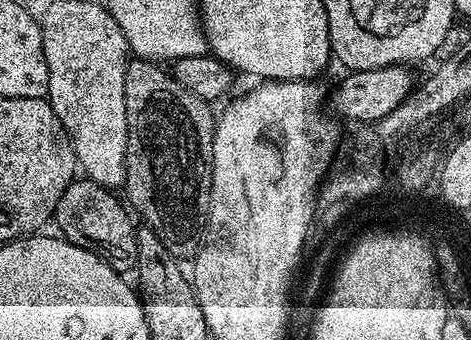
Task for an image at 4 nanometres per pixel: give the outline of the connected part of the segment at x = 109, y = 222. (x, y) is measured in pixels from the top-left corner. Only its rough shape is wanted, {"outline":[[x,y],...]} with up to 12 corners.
{"outline":[[82,177],[58,202],[65,241],[113,270],[138,265],[138,227],[114,191]]}

